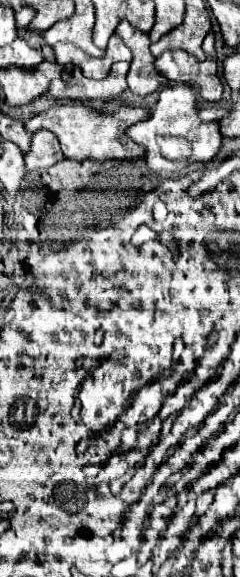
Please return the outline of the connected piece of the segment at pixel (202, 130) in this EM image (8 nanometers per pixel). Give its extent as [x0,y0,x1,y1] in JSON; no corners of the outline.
[125,86,221,172]

